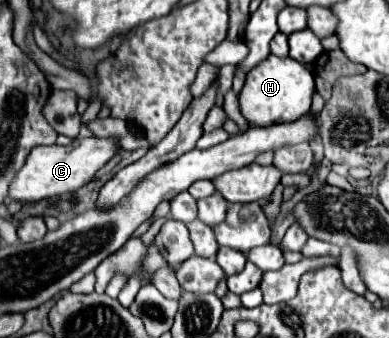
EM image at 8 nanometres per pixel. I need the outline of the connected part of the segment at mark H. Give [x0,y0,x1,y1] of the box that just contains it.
[239,54,315,126]

